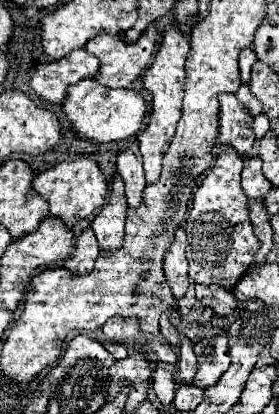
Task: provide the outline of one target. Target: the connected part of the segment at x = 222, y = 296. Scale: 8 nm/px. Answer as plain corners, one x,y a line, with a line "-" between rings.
195,284
195,293
198,301
202,301
202,307
210,307
216,315
228,315
238,305
238,301
234,301
234,293
218,285

